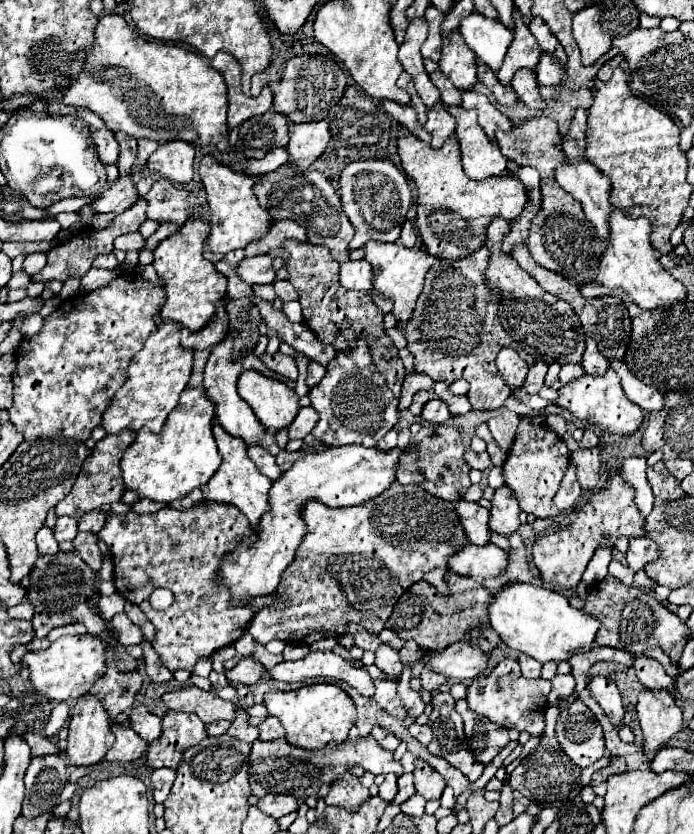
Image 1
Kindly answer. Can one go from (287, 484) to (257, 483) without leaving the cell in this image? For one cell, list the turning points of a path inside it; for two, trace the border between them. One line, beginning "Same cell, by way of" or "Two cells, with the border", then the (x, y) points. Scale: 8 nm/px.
Two cells, with the border (253, 528), (256, 528), (259, 518), (261, 518), (261, 516), (264, 513), (267, 513), (270, 510), (269, 490), (272, 488), (273, 482)

